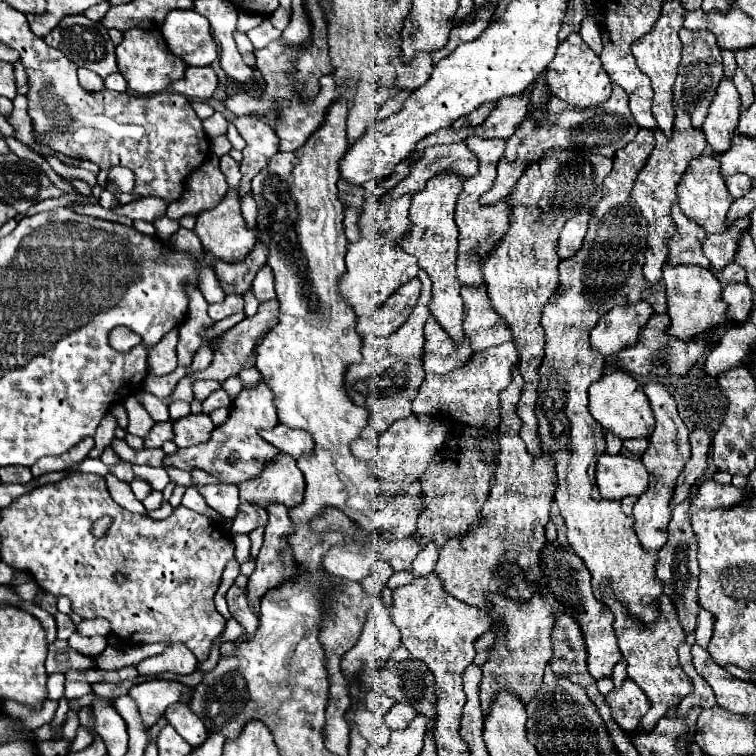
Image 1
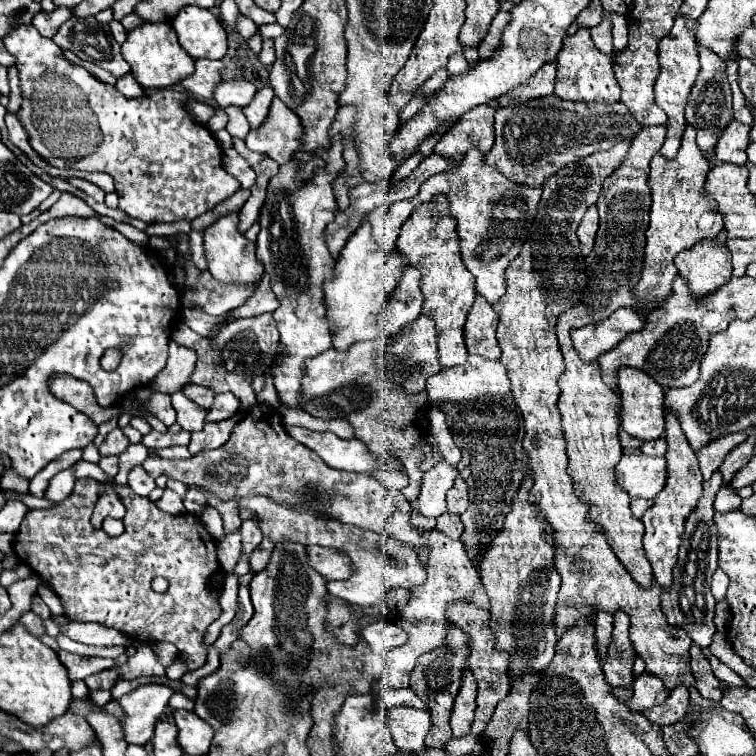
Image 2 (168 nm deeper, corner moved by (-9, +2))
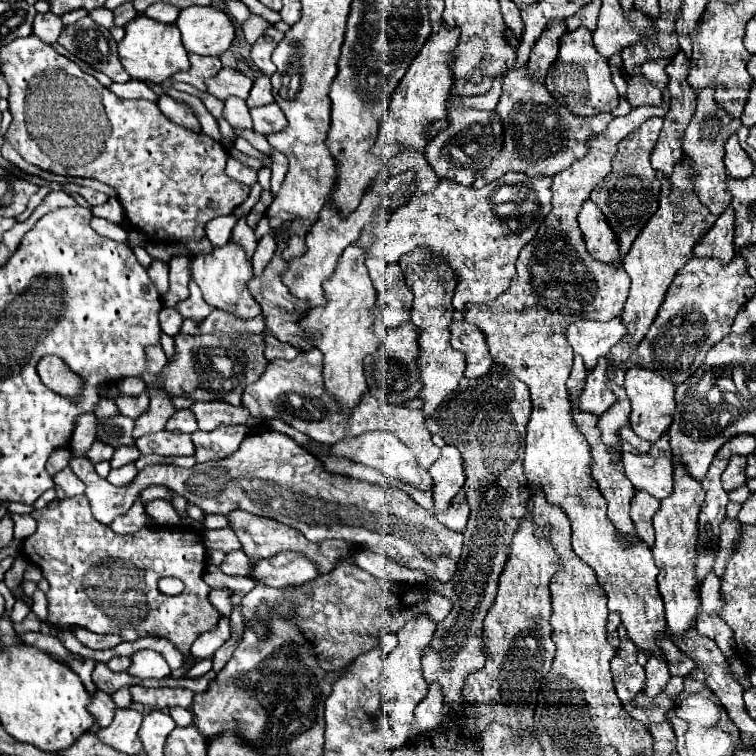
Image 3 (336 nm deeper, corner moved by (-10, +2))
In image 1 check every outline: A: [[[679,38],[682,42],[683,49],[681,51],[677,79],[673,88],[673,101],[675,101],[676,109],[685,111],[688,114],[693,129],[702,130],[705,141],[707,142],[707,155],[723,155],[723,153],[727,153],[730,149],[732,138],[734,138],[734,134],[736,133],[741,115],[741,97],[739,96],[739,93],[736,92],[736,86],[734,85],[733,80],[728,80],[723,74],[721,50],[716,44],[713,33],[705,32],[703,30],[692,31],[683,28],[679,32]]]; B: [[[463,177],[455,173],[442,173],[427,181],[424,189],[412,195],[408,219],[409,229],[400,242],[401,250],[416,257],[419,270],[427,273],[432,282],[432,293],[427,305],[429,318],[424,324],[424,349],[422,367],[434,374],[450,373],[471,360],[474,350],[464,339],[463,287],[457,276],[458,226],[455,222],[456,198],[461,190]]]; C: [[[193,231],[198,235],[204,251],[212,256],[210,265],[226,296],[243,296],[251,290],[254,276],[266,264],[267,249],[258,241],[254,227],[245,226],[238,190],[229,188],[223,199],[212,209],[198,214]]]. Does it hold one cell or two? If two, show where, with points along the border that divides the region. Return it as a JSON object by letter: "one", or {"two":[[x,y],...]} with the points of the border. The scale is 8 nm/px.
{"A":{"two":[[724,77],[717,86],[707,114],[700,126],[701,129]]},"B":{"two":[[429,316],[453,340],[460,341],[464,339]]},"C":{"two":[[258,241],[252,250],[238,262],[226,263],[216,258],[213,259]]}}

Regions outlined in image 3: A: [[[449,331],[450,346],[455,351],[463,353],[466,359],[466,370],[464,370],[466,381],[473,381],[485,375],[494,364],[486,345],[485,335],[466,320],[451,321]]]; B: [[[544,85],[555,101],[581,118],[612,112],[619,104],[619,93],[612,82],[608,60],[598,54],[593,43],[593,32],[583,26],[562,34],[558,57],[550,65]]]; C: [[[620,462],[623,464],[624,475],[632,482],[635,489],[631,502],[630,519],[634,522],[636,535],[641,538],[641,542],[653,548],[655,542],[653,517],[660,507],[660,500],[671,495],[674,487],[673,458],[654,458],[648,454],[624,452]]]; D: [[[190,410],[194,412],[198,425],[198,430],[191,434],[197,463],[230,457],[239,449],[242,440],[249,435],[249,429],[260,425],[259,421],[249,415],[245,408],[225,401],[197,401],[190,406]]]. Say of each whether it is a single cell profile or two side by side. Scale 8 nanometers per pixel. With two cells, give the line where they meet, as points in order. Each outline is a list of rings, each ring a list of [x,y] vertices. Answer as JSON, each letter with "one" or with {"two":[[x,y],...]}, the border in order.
{"A":"one","B":"one","C":{"two":[[635,492],[645,491],[659,500]]},"D":{"two":[[249,428],[242,424],[224,424],[212,430],[198,430]]}}

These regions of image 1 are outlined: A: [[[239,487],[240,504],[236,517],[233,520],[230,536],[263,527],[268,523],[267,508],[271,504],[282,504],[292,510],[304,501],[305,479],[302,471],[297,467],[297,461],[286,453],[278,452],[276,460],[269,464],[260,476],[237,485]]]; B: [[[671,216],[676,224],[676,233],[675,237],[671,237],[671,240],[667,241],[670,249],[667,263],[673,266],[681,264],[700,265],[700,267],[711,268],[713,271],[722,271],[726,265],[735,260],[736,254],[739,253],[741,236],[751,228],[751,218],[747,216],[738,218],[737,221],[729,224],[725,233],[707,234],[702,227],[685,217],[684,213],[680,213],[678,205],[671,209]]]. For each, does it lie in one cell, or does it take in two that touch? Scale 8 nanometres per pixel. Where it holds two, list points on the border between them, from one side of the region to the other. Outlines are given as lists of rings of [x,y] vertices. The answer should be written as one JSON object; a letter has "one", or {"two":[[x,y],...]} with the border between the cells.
{"A":{"two":[[241,502],[246,501],[258,504],[266,510]]},"B":{"two":[[707,234],[701,247],[711,267]]}}

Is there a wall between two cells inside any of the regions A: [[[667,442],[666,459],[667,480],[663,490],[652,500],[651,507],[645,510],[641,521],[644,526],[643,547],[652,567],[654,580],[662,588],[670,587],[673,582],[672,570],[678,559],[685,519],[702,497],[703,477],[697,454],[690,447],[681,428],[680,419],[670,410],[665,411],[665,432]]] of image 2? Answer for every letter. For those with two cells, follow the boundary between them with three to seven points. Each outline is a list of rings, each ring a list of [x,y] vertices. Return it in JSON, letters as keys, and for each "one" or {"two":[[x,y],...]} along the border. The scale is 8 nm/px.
{"A":"one"}

